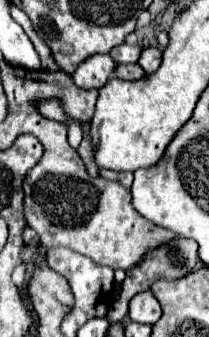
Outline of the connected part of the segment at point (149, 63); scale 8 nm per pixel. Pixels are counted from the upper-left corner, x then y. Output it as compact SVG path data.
M146 48L138 64L146 70L146 74L154 74L154 70L158 70L158 66L162 64L162 52L158 48Z

